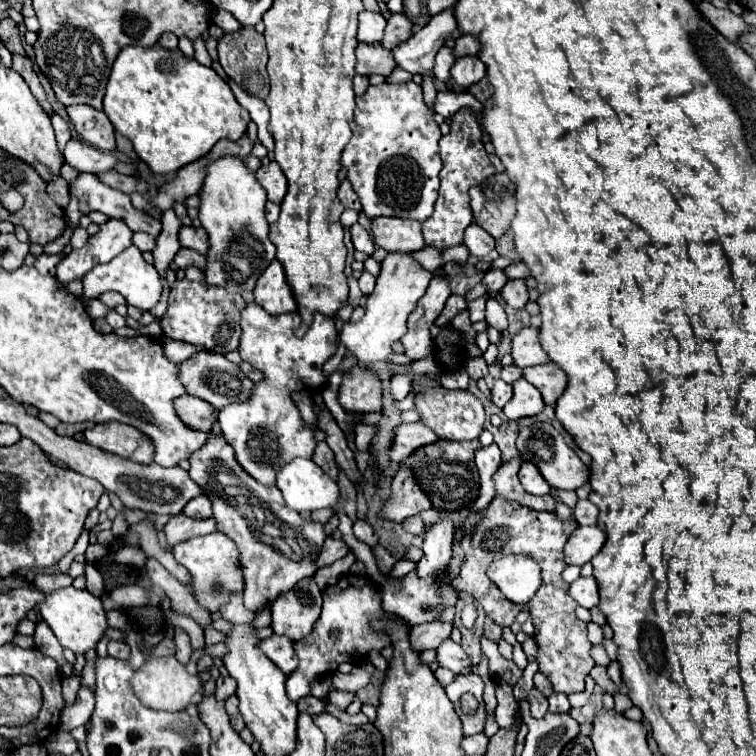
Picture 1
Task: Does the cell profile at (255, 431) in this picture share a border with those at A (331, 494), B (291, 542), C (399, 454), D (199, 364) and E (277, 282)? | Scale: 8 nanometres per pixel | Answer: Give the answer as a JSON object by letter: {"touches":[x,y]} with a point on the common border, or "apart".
{"A":{"touches":[288,463]},"B":{"touches":[242,467]},"C":"apart","D":{"touches":[242,401]},"E":{"touches":[272,313]}}

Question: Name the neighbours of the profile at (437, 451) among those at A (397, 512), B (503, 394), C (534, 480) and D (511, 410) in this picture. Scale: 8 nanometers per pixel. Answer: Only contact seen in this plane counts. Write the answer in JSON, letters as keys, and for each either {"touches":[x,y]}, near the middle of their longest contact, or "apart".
{"A":{"touches":[418,483]},"B":"apart","C":"apart","D":"apart"}

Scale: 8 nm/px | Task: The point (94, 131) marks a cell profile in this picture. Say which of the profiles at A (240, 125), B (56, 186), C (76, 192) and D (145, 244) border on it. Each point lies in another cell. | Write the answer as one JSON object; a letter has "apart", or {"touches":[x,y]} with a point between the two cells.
{"A":{"touches":[109,119]},"B":"apart","C":"apart","D":"apart"}

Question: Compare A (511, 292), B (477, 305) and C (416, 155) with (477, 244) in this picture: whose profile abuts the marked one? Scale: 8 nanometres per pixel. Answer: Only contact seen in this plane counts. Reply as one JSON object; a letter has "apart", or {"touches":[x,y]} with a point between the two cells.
{"A":"apart","B":"apart","C":"apart"}

